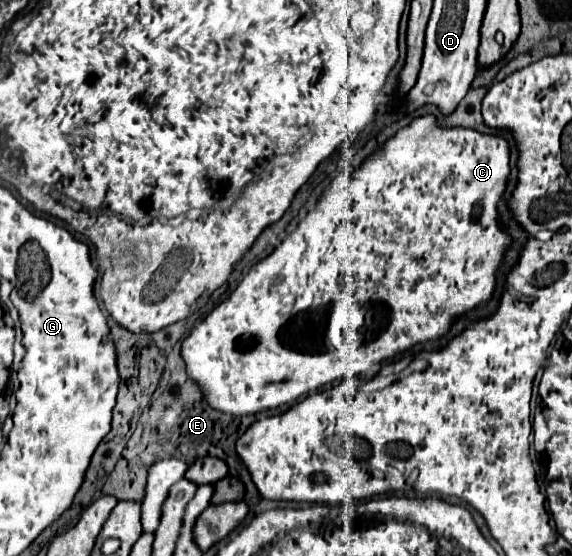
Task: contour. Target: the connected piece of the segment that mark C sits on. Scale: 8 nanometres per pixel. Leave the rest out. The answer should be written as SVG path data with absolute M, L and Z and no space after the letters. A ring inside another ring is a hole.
M423 116L423 118L415 118L409 124L409 128L399 130L377 152L373 152L373 156L369 156L361 164L361 168L351 174L351 180L338 182L335 178L329 190L319 200L319 204L315 206L315 210L307 214L307 218L297 226L295 232L287 236L282 241L283 244L269 258L255 264L249 270L249 274L243 278L243 282L237 286L237 290L229 296L229 300L219 304L183 340L183 358L189 370L189 376L197 380L199 386L205 390L205 398L209 406L221 412L229 412L229 414L255 414L259 410L277 408L281 404L293 404L299 400L299 396L311 390L317 390L333 380L341 380L349 374L351 376L365 374L373 370L375 366L379 366L383 360L397 356L399 352L415 346L417 342L425 342L431 338L435 340L443 336L449 330L449 324L457 316L461 316L463 312L479 304L485 304L493 294L495 272L499 270L507 244L511 242L511 238L507 238L507 234L497 222L497 202L503 198L505 180L509 174L509 148L507 146L509 144L501 136L489 136L489 134L481 134L469 128L443 130L443 128L437 128L433 116ZM413 182L415 182L417 192L405 192L405 190L401 192L401 184L413 184ZM477 206L481 208L479 214L475 214Z

